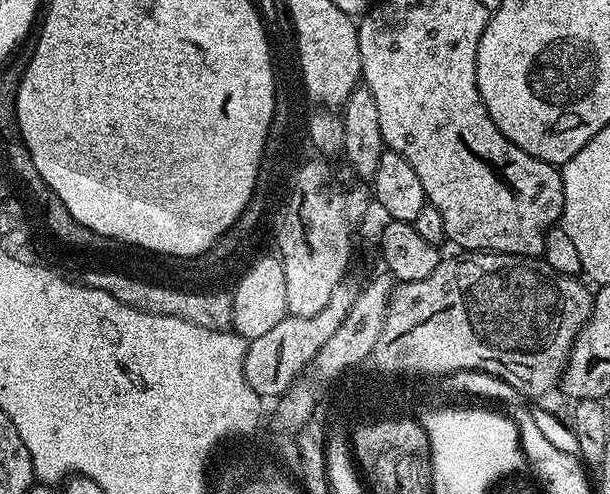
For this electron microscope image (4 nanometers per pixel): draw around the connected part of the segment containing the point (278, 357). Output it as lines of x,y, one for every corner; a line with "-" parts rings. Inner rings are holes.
344,279
341,283
337,283
336,289
333,290
333,299
329,299
329,303
325,303
322,311
317,311
317,315
308,317
288,315
285,319
281,319
281,323
277,323
277,327
273,327
273,331
257,335
257,339
250,341
247,354
243,356
243,370
249,387
253,387
253,391
257,391
257,395
264,399
282,397
292,388
299,372
314,362
317,351
321,351
321,347
329,343
337,327
345,323
345,315
349,315
349,307
353,307
359,290
358,284
354,285
351,279

